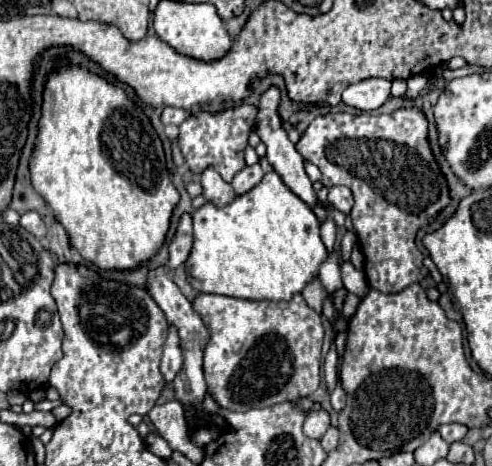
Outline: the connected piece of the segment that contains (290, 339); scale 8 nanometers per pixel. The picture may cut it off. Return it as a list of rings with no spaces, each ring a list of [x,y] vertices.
[[[199,293],[193,307],[211,333],[203,369],[207,389],[221,407],[249,411],[295,401],[317,391],[325,333],[321,317],[303,303],[299,293],[283,303]]]

